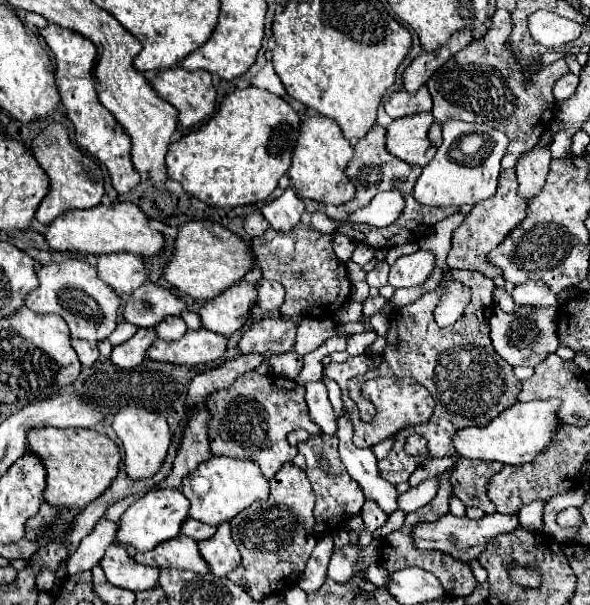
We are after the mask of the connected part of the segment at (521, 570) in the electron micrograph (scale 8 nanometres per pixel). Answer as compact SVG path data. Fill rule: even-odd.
M513 565L509 569L509 577L511 577L511 581L515 581L517 585L525 588L537 588L541 583L541 577L537 572L527 569L527 567L517 567L517 565Z

